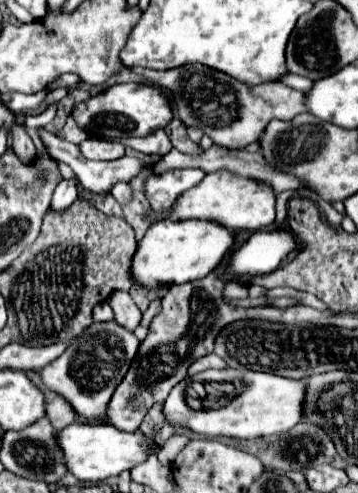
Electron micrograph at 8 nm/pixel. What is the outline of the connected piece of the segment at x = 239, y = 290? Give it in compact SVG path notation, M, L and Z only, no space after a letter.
M229 281L223 289L223 295L227 299L247 299L249 293L247 293L247 285L241 285L241 283L235 283L235 281Z

